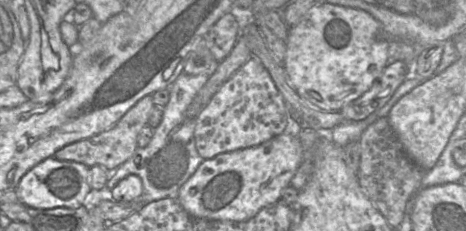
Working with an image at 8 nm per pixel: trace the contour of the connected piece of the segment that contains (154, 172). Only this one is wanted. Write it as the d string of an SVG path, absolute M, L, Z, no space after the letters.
M215 70L211 73L211 74L200 74L200 75L196 75L196 76L192 76L192 75L188 75L185 72L182 72L173 83L171 83L169 85L169 101L167 102L167 104L165 105L164 108L164 112L163 112L163 116L162 119L160 121L160 123L158 124L158 126L155 128L154 134L150 140L150 142L142 148L137 148L135 153L128 159L126 160L124 163L122 163L120 166L118 166L116 169L114 169L112 171L112 174L110 173L109 175L109 180L108 180L108 184L107 187L111 190L120 180L122 180L123 178L125 178L126 176L130 175L130 174L134 174L137 175L141 180L142 180L142 184L143 184L143 194L142 196L140 196L138 199L136 200L145 200L145 203L147 202L151 202L154 200L159 200L159 199L163 199L163 198L167 198L167 197L176 197L179 188L193 175L193 173L197 170L198 166L200 165L200 163L204 160L198 153L197 148L196 148L196 144L195 144L195 136L194 136L194 131L195 131L195 126L196 126L196 118L191 118L188 116L188 108L190 106L190 104L192 103L194 97L196 96L196 94L198 93L198 91L205 85L205 83L208 81L209 77L216 71Z

